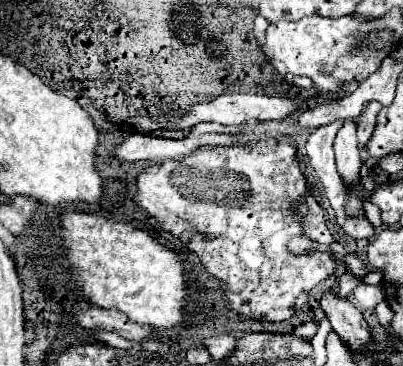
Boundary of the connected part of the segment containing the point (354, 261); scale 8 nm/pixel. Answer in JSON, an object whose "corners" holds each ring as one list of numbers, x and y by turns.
{"corners":[[335,253,335,259,341,261,341,263,347,267,347,271,353,273,355,277,365,277,365,275,371,271,371,269,369,269,357,255,353,255,353,253,347,253,347,255]]}

